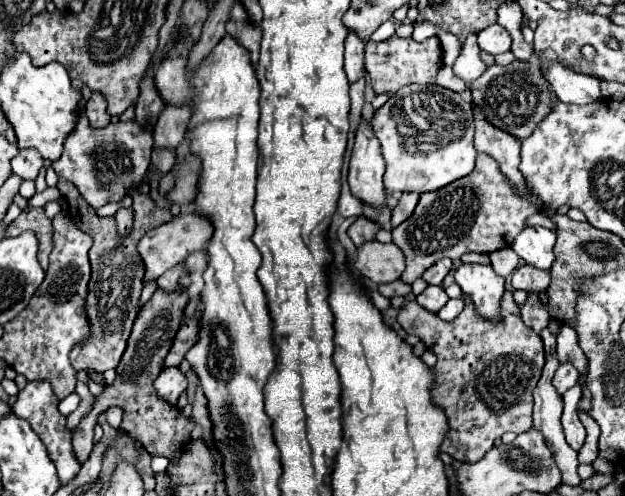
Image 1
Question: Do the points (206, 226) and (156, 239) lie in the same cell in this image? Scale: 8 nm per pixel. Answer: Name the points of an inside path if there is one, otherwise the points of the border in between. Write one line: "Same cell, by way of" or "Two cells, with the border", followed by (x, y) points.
Same cell, by way of (162, 244)

